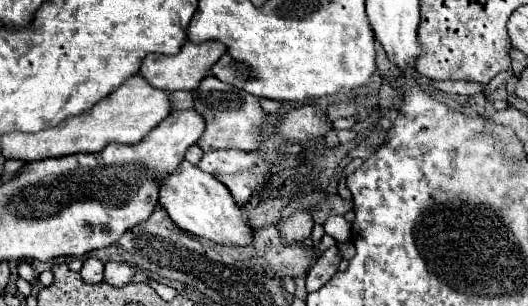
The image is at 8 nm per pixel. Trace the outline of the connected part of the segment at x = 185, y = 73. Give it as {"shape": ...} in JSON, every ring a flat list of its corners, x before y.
{"shape":[[187,41,183,49,177,55,147,55,143,65,141,65,141,75,157,89,163,91,177,91,177,89,189,89,193,91,199,87,201,79,209,73,209,69,221,59,225,53,225,45,219,41,203,41,203,43,193,43]]}

